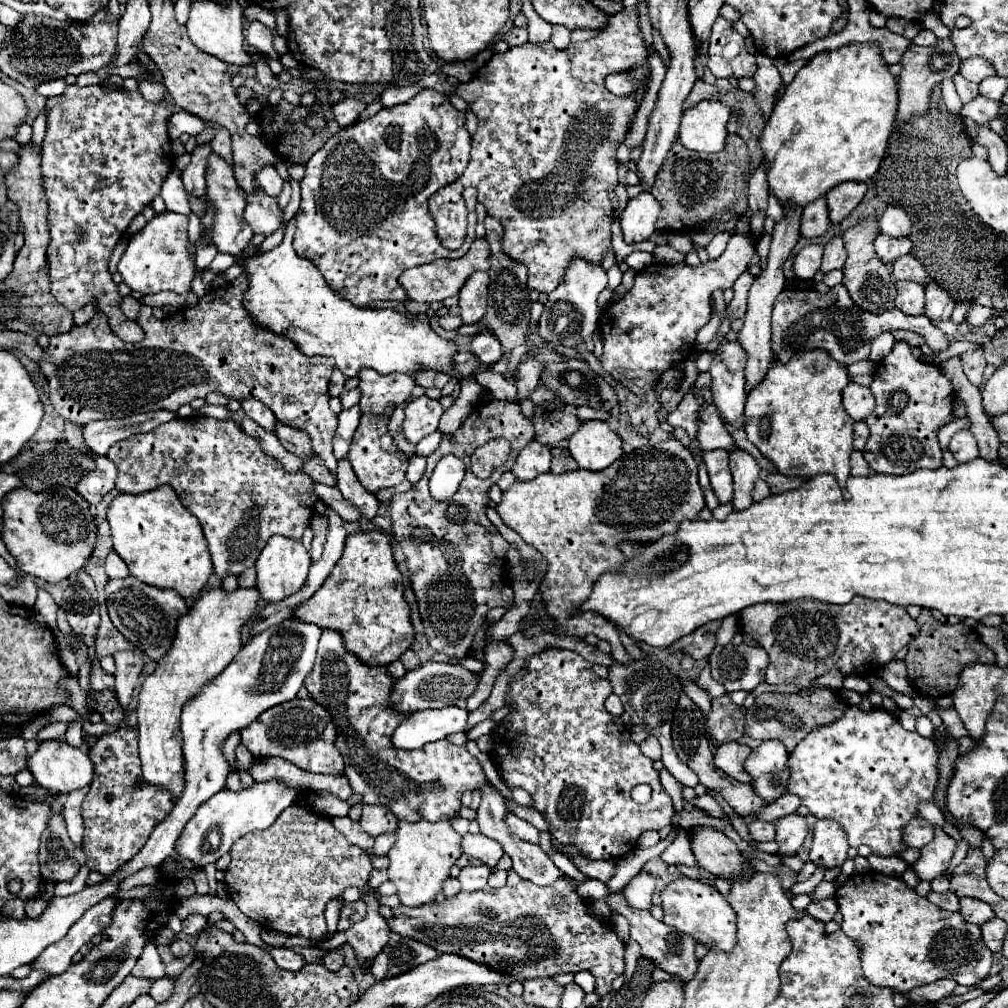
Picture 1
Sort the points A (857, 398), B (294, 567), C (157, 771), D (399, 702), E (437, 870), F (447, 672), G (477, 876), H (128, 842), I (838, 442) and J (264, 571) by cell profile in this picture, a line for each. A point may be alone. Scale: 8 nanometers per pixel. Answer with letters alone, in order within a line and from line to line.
A
B J
C
D F
E
G
H
I

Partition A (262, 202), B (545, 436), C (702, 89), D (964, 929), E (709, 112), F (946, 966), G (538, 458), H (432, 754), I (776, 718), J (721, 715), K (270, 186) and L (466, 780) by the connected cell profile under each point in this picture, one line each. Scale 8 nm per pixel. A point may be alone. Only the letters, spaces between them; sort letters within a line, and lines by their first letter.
A
B
C
D F
E
G
H L
I
J
K

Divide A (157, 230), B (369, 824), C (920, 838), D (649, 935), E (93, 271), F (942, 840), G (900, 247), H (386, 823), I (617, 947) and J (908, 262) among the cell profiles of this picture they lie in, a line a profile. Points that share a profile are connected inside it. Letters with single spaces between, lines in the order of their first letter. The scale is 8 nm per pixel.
A
B H
C
D
E
F
G
I
J

